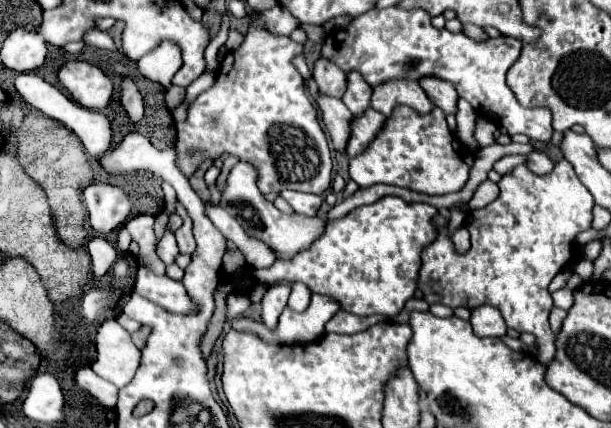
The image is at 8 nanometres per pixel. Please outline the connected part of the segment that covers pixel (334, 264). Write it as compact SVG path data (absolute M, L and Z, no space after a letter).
M383 196L369 206L361 206L351 210L347 216L327 222L325 236L317 240L309 250L301 252L297 258L283 262L277 260L267 270L253 270L255 278L263 284L275 282L303 282L313 292L333 296L343 310L353 312L357 316L389 316L395 318L397 312L403 310L405 302L413 298L417 290L419 270L421 270L421 252L437 238L439 230L433 224L433 206L429 204L409 204L399 196Z

